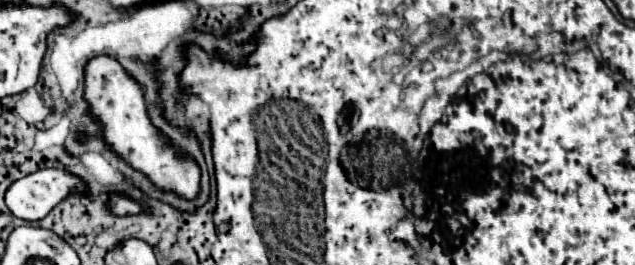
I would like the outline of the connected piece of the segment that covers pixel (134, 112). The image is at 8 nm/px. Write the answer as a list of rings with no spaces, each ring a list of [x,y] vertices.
[[[99,56],[85,66],[85,98],[91,104],[91,114],[103,124],[103,138],[107,144],[125,158],[133,168],[147,174],[153,184],[163,190],[173,190],[183,198],[195,198],[199,192],[199,168],[193,160],[179,156],[157,134],[145,114],[145,100],[139,84],[125,74],[115,58]]]

